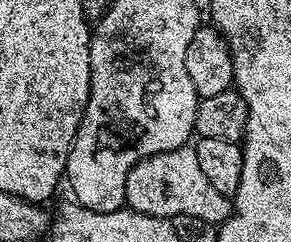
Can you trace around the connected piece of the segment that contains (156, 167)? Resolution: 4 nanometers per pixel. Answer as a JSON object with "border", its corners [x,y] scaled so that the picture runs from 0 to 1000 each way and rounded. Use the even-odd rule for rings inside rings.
{"border":[[[653,595],[485,653],[443,707],[443,740],[430,740],[430,806],[433,860],[464,864],[478,880],[577,905],[608,888],[663,888],[735,934],[777,913],[801,860],[797,818],[759,806],[759,789],[742,789],[718,760],[718,740],[704,740]]]}

